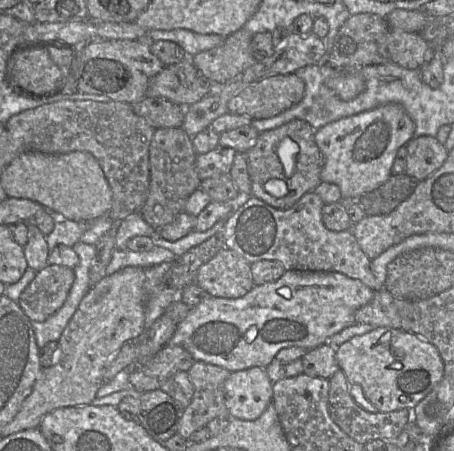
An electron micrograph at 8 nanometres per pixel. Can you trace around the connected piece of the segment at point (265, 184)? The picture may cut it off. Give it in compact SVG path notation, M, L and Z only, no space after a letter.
M294 119L277 128L259 133L245 153L251 182L251 195L266 204L287 210L321 182L324 157L315 141L315 130L300 119Z

